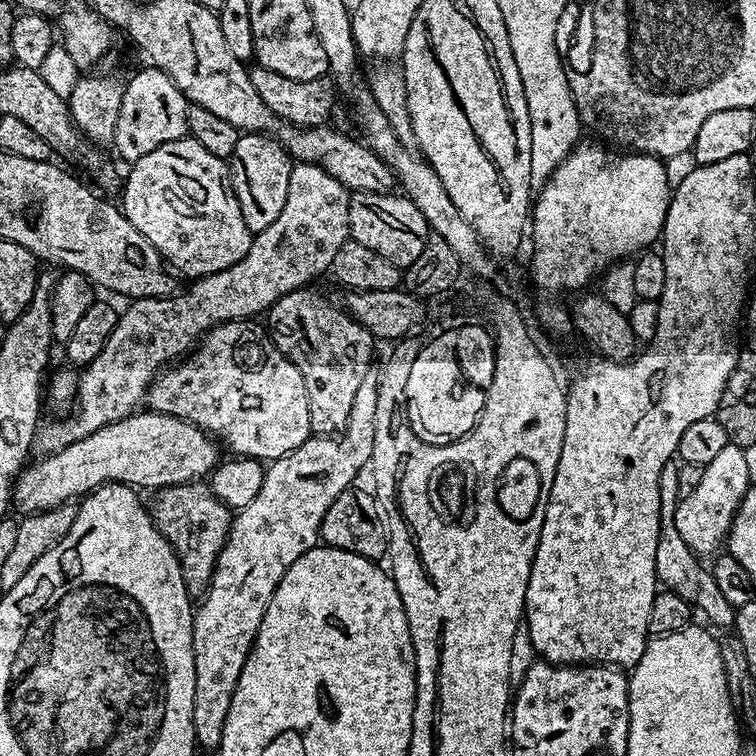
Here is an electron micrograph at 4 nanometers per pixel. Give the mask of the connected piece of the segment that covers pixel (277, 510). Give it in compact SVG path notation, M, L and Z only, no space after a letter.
M370 370L366 378L362 378L358 394L354 394L354 406L350 406L350 418L343 433L313 435L306 442L302 442L298 450L271 461L264 469L262 487L259 488L257 496L233 515L224 548L216 556L212 577L202 593L204 601L198 604L192 618L194 718L191 724L194 726L197 745L201 749L216 750L220 747L222 730L226 726L226 714L230 714L230 698L234 698L238 678L242 678L242 666L246 666L246 658L262 626L266 606L270 606L270 598L274 598L278 582L282 582L286 570L294 562L298 562L302 554L317 547L322 518L326 518L326 510L334 506L334 498L338 498L338 494L342 494L357 483L356 475L371 465L377 406L378 375Z

